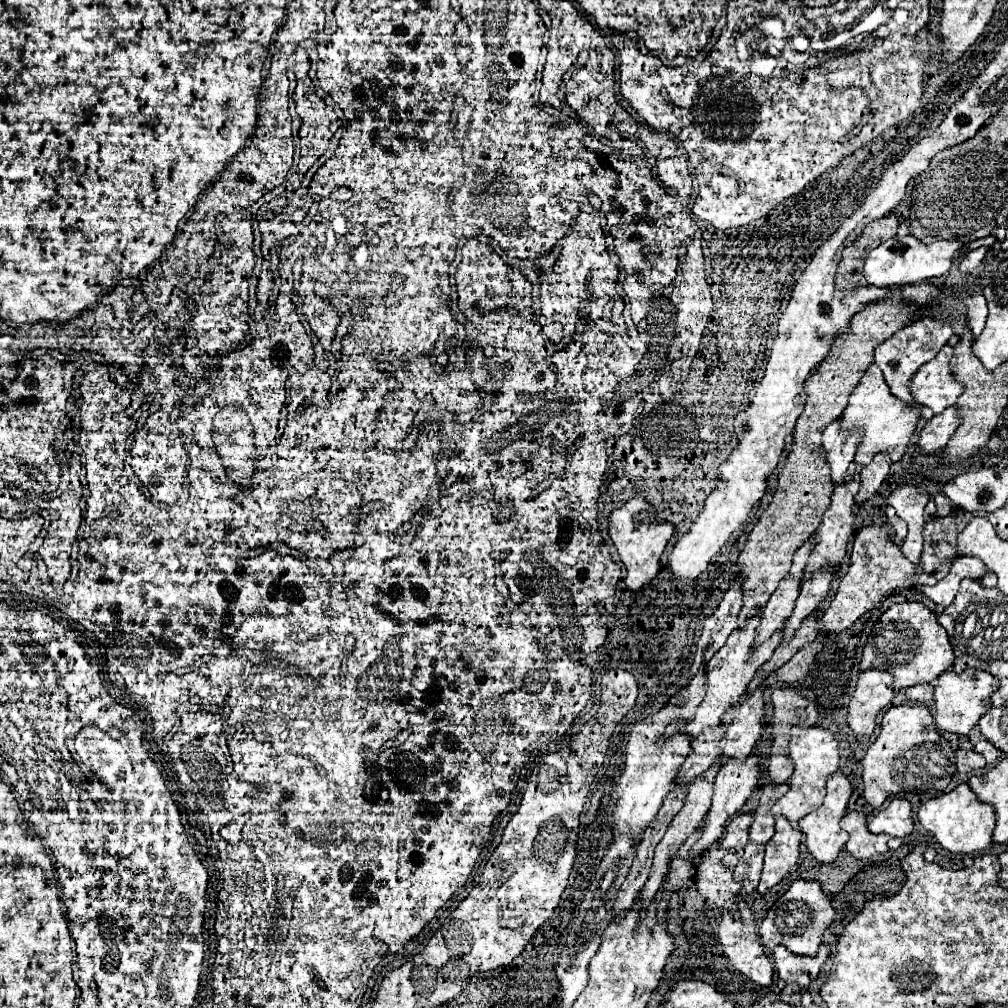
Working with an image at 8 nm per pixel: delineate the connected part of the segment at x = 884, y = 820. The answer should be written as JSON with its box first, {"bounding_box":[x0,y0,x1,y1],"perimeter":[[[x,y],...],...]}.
{"bounding_box":[868,798,914,838],"perimeter":[[[894,798],[882,812],[868,820],[868,830],[874,834],[886,832],[896,838],[904,838],[914,830],[912,804],[904,798]]]}

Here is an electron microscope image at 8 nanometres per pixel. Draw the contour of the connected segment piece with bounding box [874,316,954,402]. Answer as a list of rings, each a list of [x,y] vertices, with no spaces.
[[[928,316],[928,318],[922,318],[922,320],[914,322],[914,324],[910,324],[910,326],[904,326],[902,330],[898,330],[894,336],[890,336],[886,342],[882,342],[874,350],[874,362],[882,368],[884,380],[890,386],[894,396],[898,396],[904,402],[912,402],[912,396],[908,392],[908,380],[914,376],[914,372],[922,364],[930,362],[942,350],[942,346],[950,340],[952,334],[954,332],[946,322]]]

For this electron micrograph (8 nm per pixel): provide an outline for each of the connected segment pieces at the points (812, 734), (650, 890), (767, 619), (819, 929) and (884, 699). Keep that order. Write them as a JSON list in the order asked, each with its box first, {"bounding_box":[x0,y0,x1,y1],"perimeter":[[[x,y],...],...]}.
[{"bounding_box":[772,726,840,822],"perimeter":[[[794,726],[790,732],[790,760],[794,762],[794,774],[788,780],[790,790],[772,806],[774,816],[786,816],[790,822],[798,822],[812,810],[816,810],[826,796],[826,778],[838,770],[840,754],[838,754],[838,742],[834,740],[830,730],[812,726],[812,728],[798,728]]]},{"bounding_box":[640,764,720,906],"perimeter":[[[712,764],[704,774],[700,774],[700,776],[690,784],[690,790],[688,790],[688,794],[686,794],[686,800],[684,800],[682,810],[672,818],[672,822],[670,822],[670,826],[668,826],[664,838],[662,838],[660,844],[656,846],[656,854],[654,854],[654,860],[652,860],[650,876],[648,876],[646,884],[644,884],[644,888],[640,890],[640,902],[644,902],[646,906],[648,906],[648,902],[656,896],[658,888],[662,886],[664,874],[668,872],[668,864],[670,864],[670,860],[676,856],[676,850],[680,850],[680,846],[684,844],[684,840],[686,840],[692,832],[696,832],[698,824],[702,822],[704,814],[708,812],[710,800],[712,800],[712,784],[714,784],[714,778],[716,778],[716,772],[718,772],[718,770],[720,770],[720,764]]]},{"bounding_box":[754,542,808,646],"perimeter":[[[804,542],[796,550],[790,572],[780,580],[778,588],[770,596],[770,602],[764,606],[762,616],[760,616],[760,624],[756,628],[756,638],[754,638],[756,646],[762,644],[764,640],[768,640],[778,628],[782,628],[784,620],[790,616],[794,602],[796,602],[796,596],[800,592],[800,576],[804,572],[806,560],[808,560],[808,542]]]},{"bounding_box":[760,880,834,956],"perimeter":[[[794,880],[790,888],[776,900],[776,904],[762,918],[760,940],[768,950],[782,944],[794,954],[816,956],[816,950],[822,942],[822,934],[832,920],[834,920],[834,908],[830,906],[830,900],[822,892],[820,884],[812,880]]]},{"bounding_box":[848,670,894,736],"perimeter":[[[884,670],[860,672],[848,706],[848,726],[856,736],[870,736],[876,726],[876,714],[894,698],[892,676]]]}]

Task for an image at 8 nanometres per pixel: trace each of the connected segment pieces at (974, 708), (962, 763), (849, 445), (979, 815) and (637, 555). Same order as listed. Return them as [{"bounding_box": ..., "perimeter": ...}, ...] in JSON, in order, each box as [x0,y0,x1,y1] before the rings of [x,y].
[{"bounding_box":[934,670,1000,734],"perimeter":[[[946,670],[944,674],[940,674],[934,690],[936,728],[952,734],[968,734],[972,726],[980,720],[980,716],[984,716],[986,710],[992,706],[990,696],[998,686],[1000,682],[992,674],[982,670],[964,670],[960,674],[956,674],[954,670]]]},{"bounding_box":[956,750,986,772],"perimeter":[[[974,750],[958,752],[958,758],[956,758],[958,772],[974,772],[974,770],[982,768],[984,764],[986,764],[986,760],[978,752],[974,752]]]},{"bounding_box":[822,422,856,486],"perimeter":[[[832,422],[822,434],[822,448],[826,454],[826,464],[830,466],[832,482],[836,486],[844,484],[848,464],[856,454],[856,440],[852,440],[852,436],[840,436],[840,424]]]},{"bounding_box":[918,784,996,852],"perimeter":[[[958,784],[952,792],[936,796],[918,808],[920,824],[936,838],[936,842],[950,852],[986,852],[992,846],[992,832],[996,824],[994,808],[976,800],[976,794],[966,786]]]},{"bounding_box":[610,494,674,590],"perimeter":[[[636,494],[618,508],[614,508],[610,516],[610,538],[620,554],[622,564],[626,566],[626,586],[630,590],[640,590],[646,586],[660,570],[660,556],[668,544],[668,540],[674,534],[674,524],[666,520],[656,520],[654,518],[654,506],[642,496]]]}]

